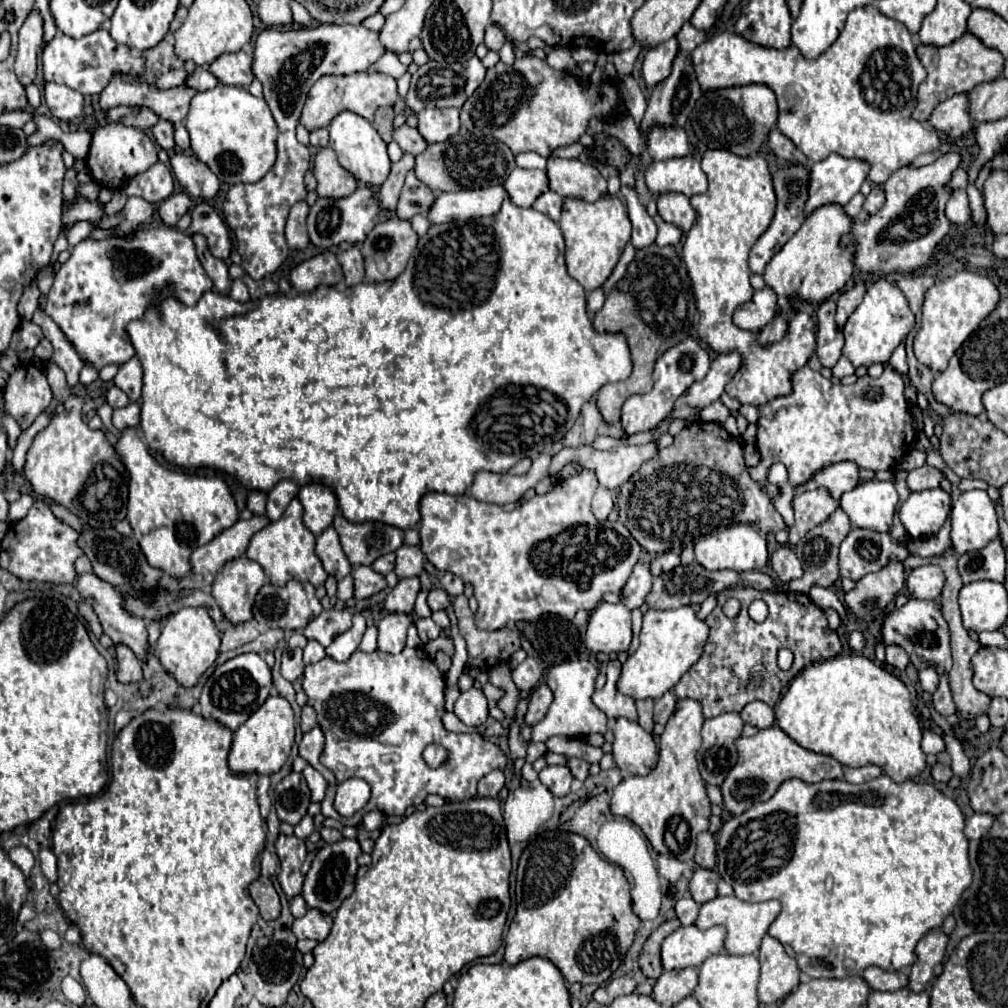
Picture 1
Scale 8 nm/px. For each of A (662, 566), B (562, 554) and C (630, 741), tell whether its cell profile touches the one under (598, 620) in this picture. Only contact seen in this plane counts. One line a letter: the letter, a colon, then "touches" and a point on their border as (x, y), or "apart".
A: apart
B: touches (596, 605)
C: apart

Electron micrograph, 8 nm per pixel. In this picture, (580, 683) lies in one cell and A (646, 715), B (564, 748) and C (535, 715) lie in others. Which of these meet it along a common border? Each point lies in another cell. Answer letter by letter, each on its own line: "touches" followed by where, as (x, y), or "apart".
A: apart
B: touches (565, 736)
C: touches (548, 705)

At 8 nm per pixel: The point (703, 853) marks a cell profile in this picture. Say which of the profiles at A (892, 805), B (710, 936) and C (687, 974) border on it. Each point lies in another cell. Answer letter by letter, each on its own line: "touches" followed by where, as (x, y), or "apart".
A: touches (715, 852)
B: apart
C: apart

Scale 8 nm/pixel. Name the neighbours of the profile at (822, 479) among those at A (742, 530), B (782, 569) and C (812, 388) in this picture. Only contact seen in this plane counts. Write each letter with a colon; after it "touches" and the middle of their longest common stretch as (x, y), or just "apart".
A: apart
B: apart
C: touches (826, 467)

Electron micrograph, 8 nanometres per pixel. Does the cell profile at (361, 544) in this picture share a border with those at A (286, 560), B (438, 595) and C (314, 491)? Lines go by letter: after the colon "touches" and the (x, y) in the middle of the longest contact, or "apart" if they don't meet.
A: apart
B: apart
C: touches (334, 517)

